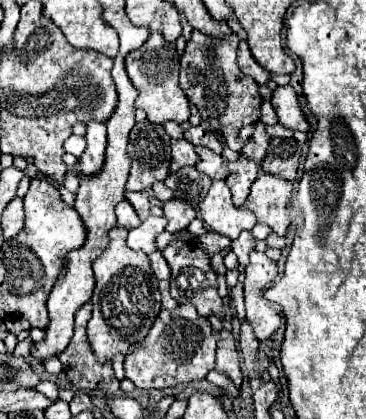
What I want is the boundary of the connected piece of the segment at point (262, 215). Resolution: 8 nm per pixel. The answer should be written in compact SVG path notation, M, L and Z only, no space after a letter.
M263 172L253 182L251 194L245 200L243 208L251 210L259 222L269 224L277 236L285 236L291 224L291 218L287 214L291 188L291 182L287 182L285 178Z

